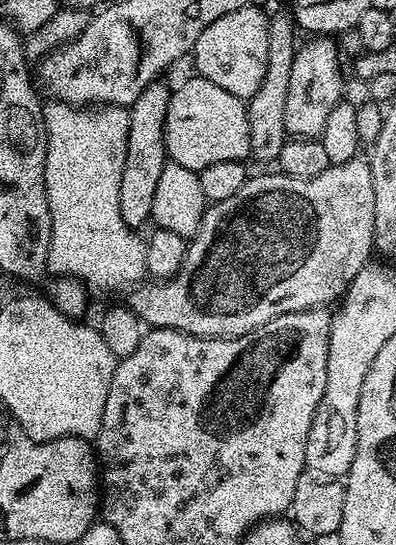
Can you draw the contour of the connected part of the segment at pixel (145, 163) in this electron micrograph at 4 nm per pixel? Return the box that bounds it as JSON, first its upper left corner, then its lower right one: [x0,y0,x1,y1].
[118,87,169,228]

